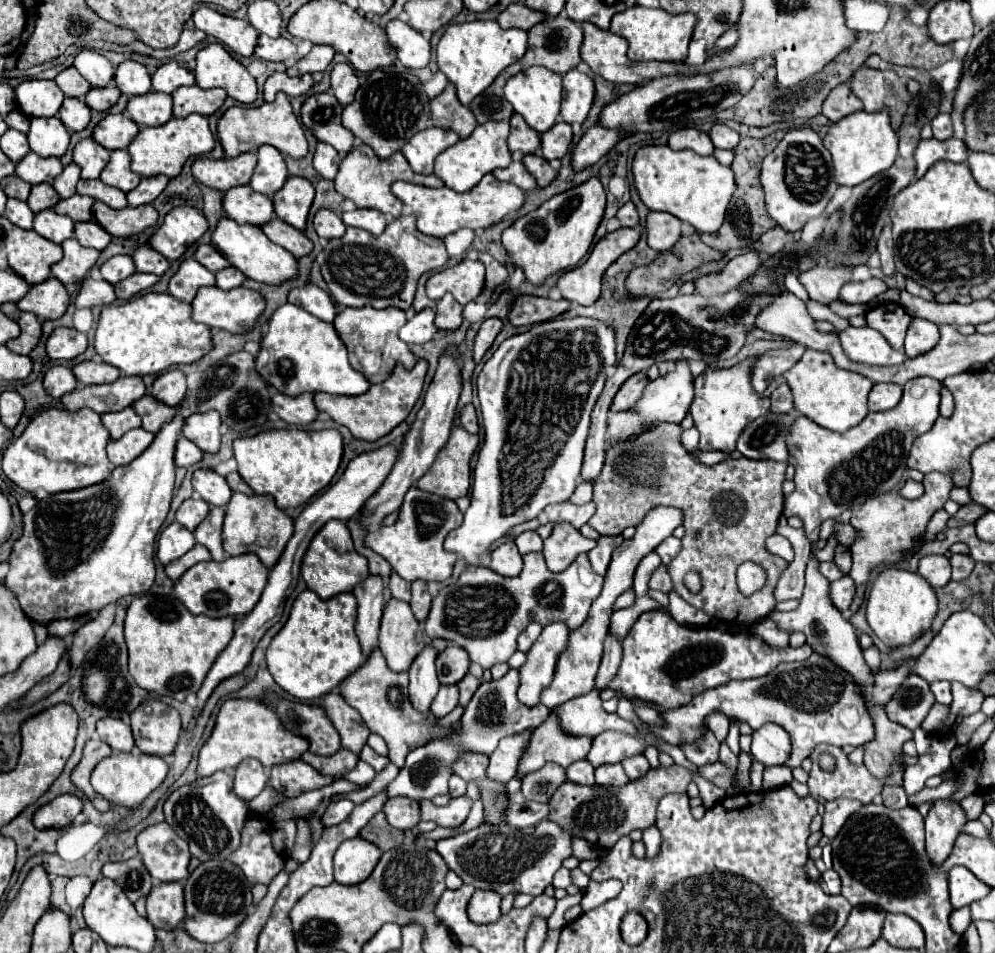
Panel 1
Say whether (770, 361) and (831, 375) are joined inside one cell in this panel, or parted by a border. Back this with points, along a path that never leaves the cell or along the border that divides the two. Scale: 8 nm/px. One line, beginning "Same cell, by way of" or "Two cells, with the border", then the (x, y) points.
Two cells, with the border (781, 378), (787, 370), (790, 370), (799, 362), (806, 349)

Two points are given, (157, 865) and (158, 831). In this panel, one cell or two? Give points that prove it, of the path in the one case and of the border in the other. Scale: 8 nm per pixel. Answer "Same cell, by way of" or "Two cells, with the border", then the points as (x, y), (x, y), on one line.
Same cell, by way of (159, 848)

